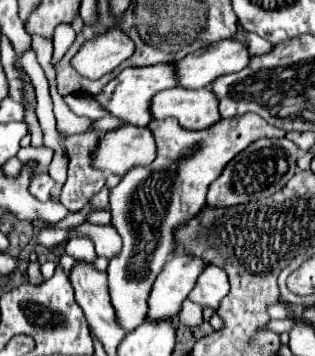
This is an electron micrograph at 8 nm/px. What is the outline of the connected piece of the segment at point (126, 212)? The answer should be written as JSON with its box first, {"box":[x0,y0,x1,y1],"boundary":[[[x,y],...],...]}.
{"box":[107,113,285,333],"boundary":[[[255,113],[221,119],[203,131],[183,129],[175,119],[151,121],[149,127],[157,141],[157,159],[147,167],[131,169],[121,183],[111,189],[111,223],[123,239],[123,249],[109,261],[107,275],[111,305],[125,333],[135,331],[135,327],[145,321],[151,283],[163,269],[167,255],[173,253],[173,229],[203,209],[209,183],[215,181],[225,165],[251,145],[251,141],[261,137],[285,137],[283,129],[271,127]]]}

